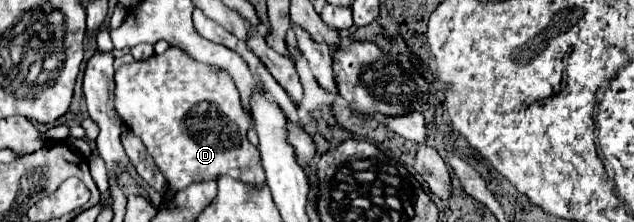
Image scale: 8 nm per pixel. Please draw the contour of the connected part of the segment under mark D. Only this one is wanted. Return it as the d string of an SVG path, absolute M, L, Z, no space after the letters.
M169 47L163 55L153 55L147 61L133 61L115 69L115 111L127 129L143 139L147 153L153 157L167 185L175 191L187 189L187 185L193 185L195 181L209 181L221 175L253 185L265 183L259 149L247 141L251 115L243 109L235 83L223 69L203 65L193 57L187 57L179 47Z

